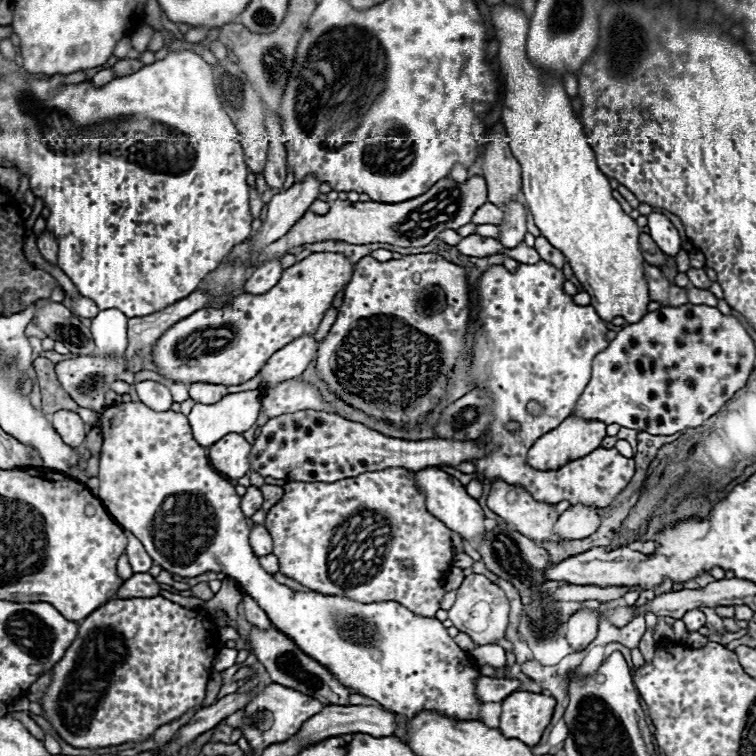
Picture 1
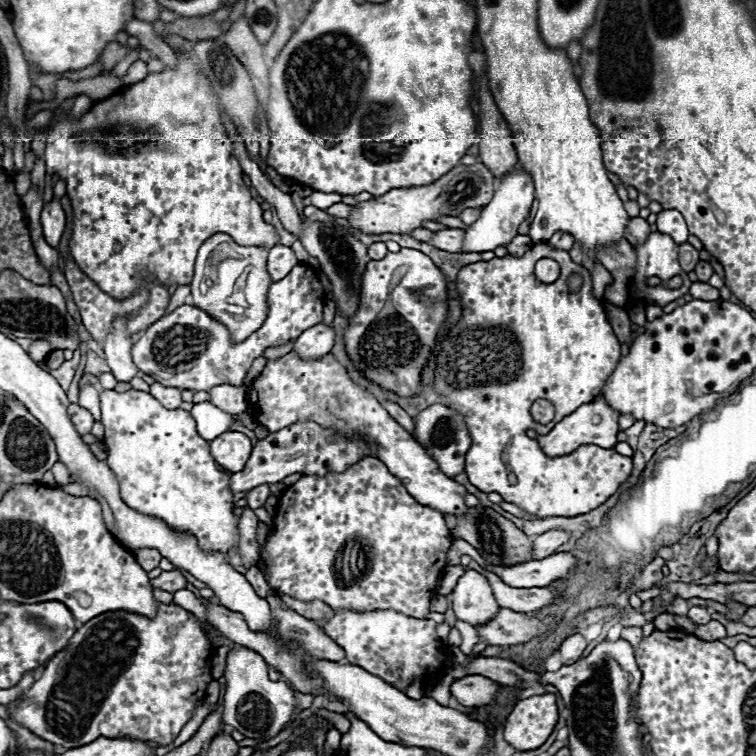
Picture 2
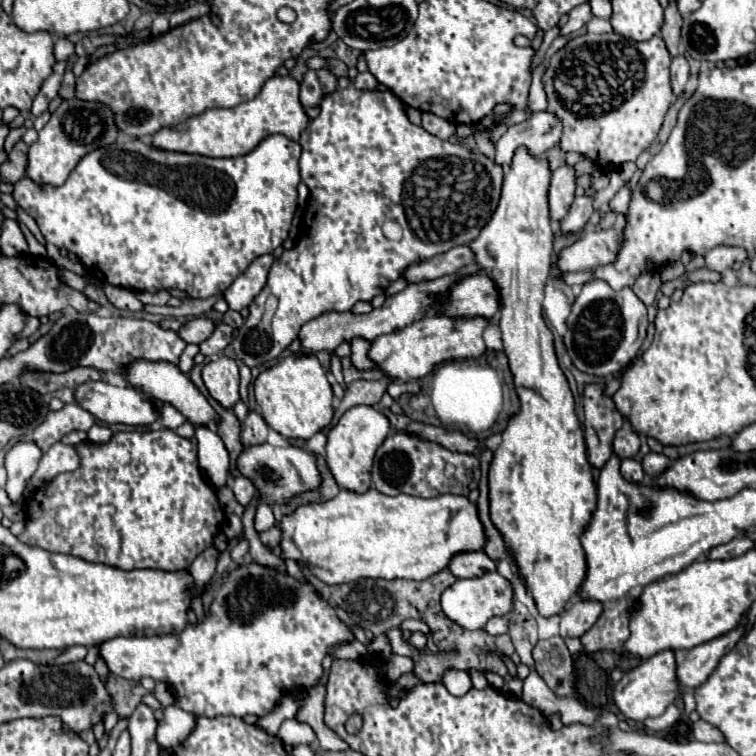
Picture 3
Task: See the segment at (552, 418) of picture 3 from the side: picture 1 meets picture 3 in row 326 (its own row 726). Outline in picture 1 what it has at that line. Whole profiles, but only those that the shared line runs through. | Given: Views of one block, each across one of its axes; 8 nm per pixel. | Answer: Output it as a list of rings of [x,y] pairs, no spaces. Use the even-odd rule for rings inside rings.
[[[514,692],[502,702],[500,732],[506,738],[518,738],[528,746],[536,746],[550,726],[556,700],[534,692]]]

